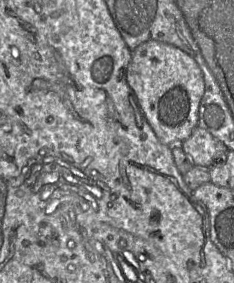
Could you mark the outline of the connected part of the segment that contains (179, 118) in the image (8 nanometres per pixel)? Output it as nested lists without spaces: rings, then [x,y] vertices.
[[[147,41],[132,51],[125,78],[147,122],[167,146],[184,142],[198,127],[204,79],[195,60],[181,49],[159,41]]]

